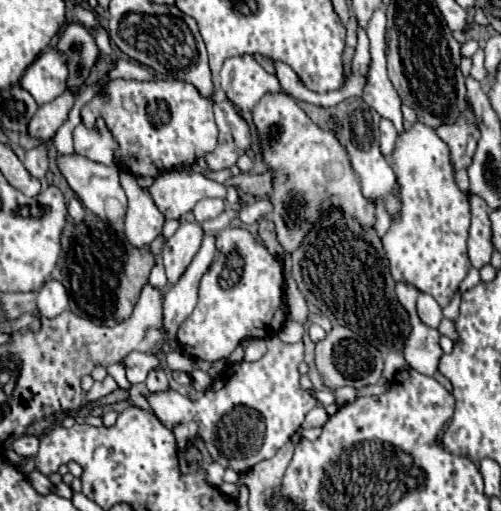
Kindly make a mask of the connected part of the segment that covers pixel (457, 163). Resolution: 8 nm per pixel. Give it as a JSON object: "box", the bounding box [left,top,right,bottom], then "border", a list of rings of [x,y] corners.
{"box":[434,104,480,168],"border":[[[470,104],[466,108],[466,116],[458,116],[454,124],[442,124],[434,128],[434,132],[448,144],[450,160],[454,168],[468,168],[472,164],[472,156],[476,152],[480,132]]]}

